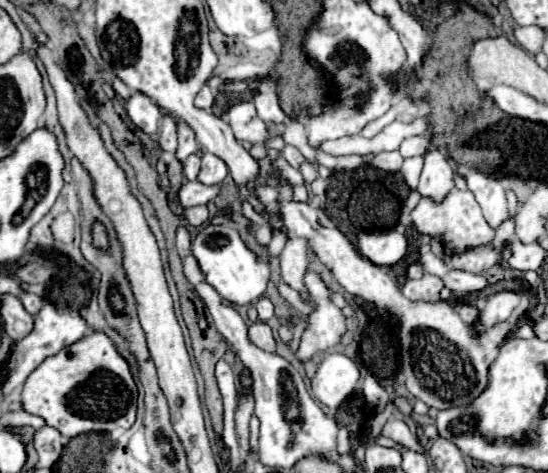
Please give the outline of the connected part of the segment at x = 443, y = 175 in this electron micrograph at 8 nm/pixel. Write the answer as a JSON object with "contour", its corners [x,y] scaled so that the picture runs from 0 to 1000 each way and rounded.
{"contour":[[[790,315],[776,323],[776,349],[761,404],[768,412],[805,425],[827,400],[827,357],[808,315]]]}

